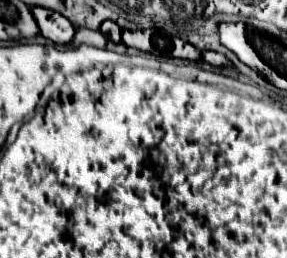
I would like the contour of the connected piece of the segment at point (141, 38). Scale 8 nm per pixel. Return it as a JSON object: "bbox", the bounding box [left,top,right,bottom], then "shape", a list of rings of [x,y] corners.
{"bbox":[122,29,152,51],"shape":[[[124,29],[122,31],[122,41],[128,45],[128,47],[136,47],[140,51],[152,51],[152,31],[148,29],[138,29],[138,31],[128,31]]]}

